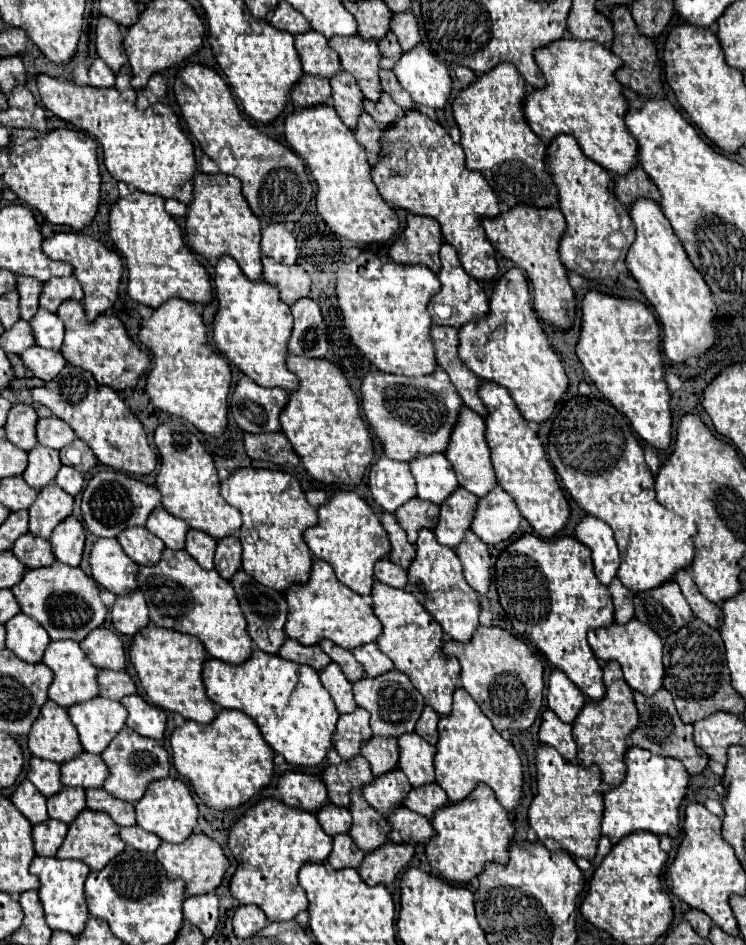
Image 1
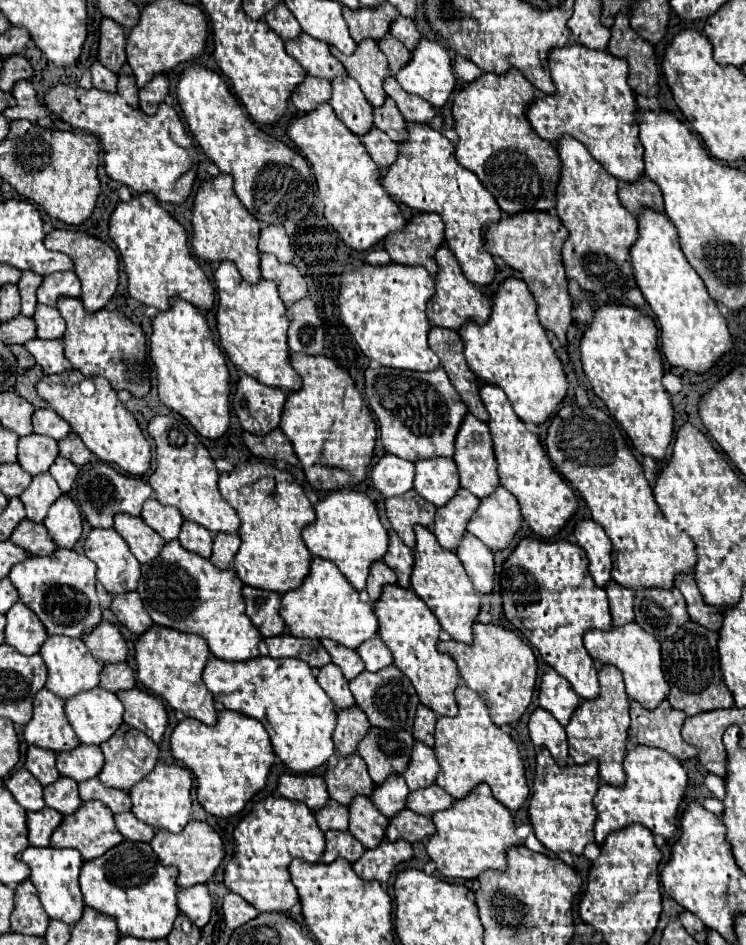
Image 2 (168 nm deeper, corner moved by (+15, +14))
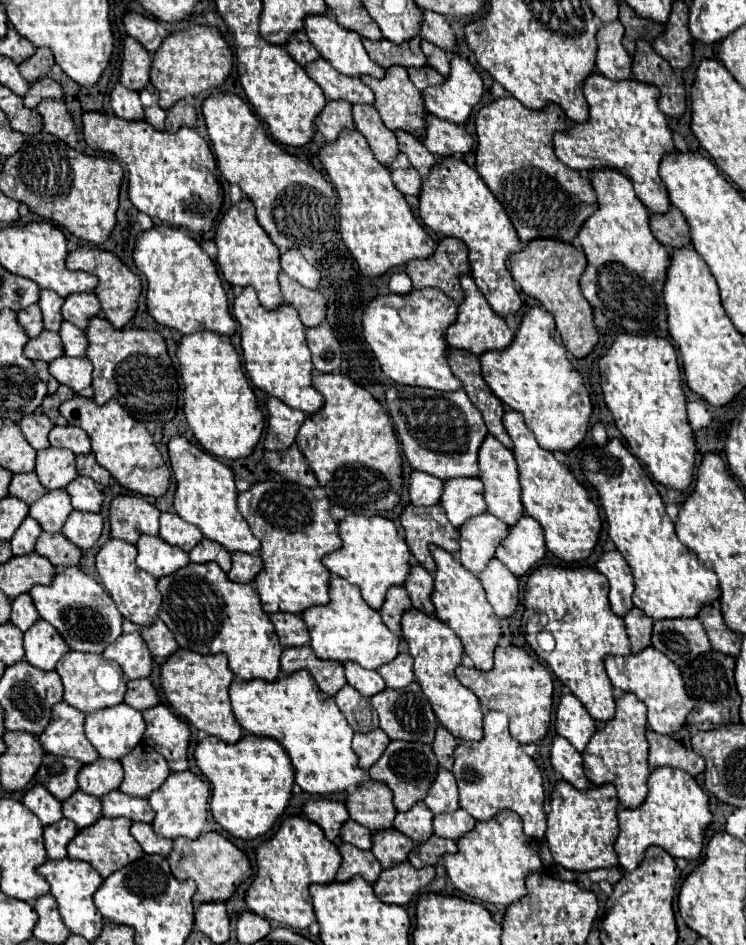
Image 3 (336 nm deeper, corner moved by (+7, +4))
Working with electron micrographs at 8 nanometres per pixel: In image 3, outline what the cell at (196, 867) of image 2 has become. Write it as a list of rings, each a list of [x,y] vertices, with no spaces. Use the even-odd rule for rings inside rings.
[[[206,832],[200,834],[196,840],[188,838],[176,838],[172,852],[168,854],[170,870],[176,876],[176,880],[188,880],[192,878],[196,882],[196,894],[194,902],[216,902],[216,900],[228,900],[236,886],[252,874],[250,862],[242,850],[238,850],[230,840],[226,840],[218,832]]]

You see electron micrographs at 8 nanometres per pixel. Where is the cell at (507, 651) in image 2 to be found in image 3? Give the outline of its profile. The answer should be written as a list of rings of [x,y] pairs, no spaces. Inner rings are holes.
[[[506,646],[494,650],[494,668],[484,672],[478,668],[458,666],[456,676],[464,682],[480,700],[480,704],[488,710],[502,710],[510,718],[510,734],[520,744],[530,744],[546,736],[550,726],[550,712],[552,712],[552,676],[548,668],[544,668],[536,658],[532,658],[520,646]]]

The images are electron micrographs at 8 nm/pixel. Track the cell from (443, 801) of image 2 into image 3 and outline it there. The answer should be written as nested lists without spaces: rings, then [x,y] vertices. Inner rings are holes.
[[[458,808],[456,812],[444,812],[444,814],[436,814],[432,818],[432,826],[434,826],[434,834],[450,838],[450,840],[458,840],[464,832],[472,830],[476,824],[476,820],[464,812],[462,808]]]

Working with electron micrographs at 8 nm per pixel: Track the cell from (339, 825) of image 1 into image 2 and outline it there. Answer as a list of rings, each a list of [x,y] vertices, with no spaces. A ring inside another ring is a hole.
[[[328,800],[328,804],[316,812],[316,822],[320,830],[346,830],[348,828],[348,808],[338,804],[336,800]]]

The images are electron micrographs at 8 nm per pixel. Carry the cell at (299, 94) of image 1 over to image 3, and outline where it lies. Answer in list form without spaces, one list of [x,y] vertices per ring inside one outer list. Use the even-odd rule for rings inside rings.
[[[330,100],[316,116],[316,128],[328,142],[334,140],[342,128],[354,128],[352,104],[348,104],[346,100]]]

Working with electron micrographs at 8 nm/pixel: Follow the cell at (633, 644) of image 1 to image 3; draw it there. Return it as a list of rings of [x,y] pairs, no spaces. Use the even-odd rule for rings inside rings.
[[[648,646],[638,654],[626,654],[626,656],[606,656],[604,660],[608,678],[618,692],[634,692],[638,700],[642,700],[648,708],[648,724],[658,734],[672,734],[680,730],[680,726],[686,722],[686,716],[694,708],[694,702],[686,694],[684,680],[680,676],[678,666],[668,660],[666,654],[660,650]]]

